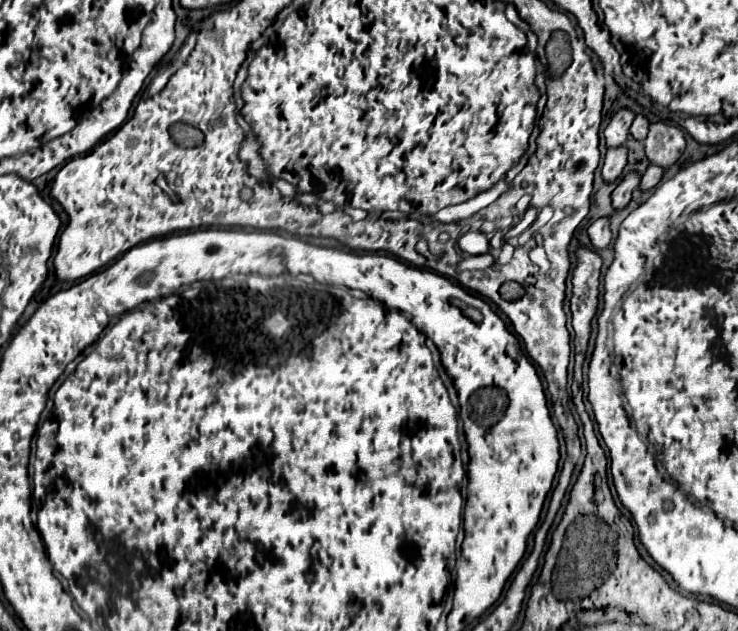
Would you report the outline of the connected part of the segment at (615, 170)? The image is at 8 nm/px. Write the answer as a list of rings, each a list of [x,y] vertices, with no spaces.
[[[607,147],[605,151],[605,163],[603,163],[603,179],[615,181],[623,173],[623,167],[627,163],[627,147]]]

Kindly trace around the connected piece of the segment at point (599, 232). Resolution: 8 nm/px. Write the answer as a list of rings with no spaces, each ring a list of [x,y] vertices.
[[[601,217],[601,219],[597,219],[595,223],[591,223],[591,227],[587,229],[587,233],[589,233],[589,237],[591,237],[591,245],[597,249],[597,251],[601,251],[601,249],[605,249],[609,243],[611,243],[611,221],[609,221],[609,217]]]

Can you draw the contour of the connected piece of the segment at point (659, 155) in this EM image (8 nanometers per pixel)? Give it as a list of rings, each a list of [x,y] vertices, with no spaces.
[[[663,121],[649,125],[649,135],[645,139],[645,153],[651,163],[669,167],[673,165],[685,149],[685,137],[683,131],[667,125]]]

